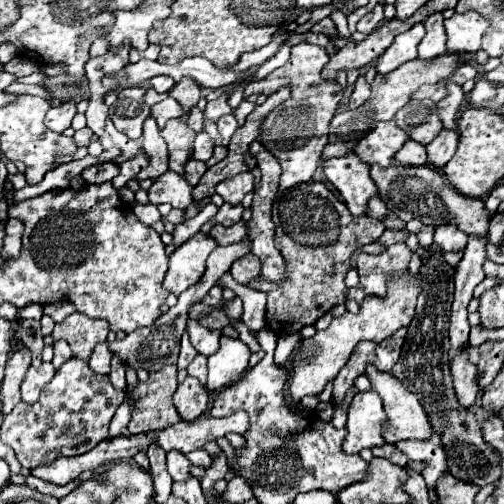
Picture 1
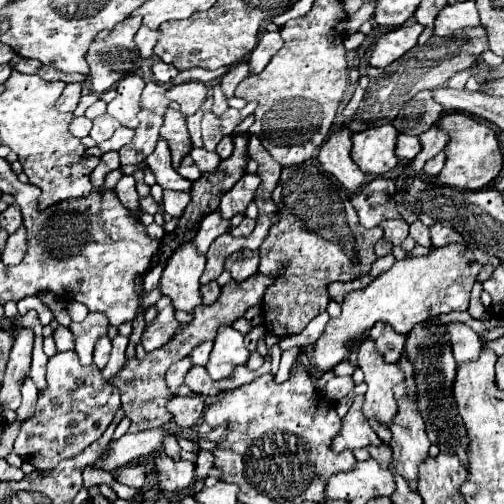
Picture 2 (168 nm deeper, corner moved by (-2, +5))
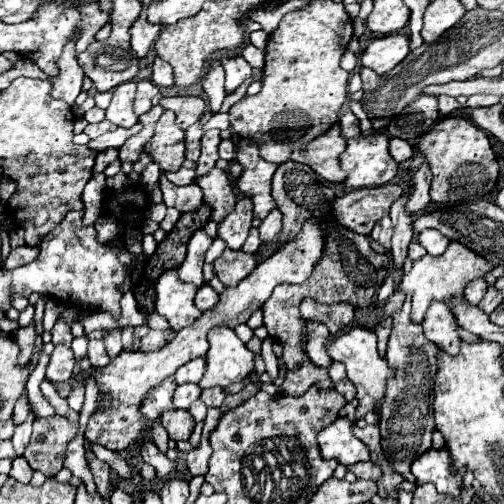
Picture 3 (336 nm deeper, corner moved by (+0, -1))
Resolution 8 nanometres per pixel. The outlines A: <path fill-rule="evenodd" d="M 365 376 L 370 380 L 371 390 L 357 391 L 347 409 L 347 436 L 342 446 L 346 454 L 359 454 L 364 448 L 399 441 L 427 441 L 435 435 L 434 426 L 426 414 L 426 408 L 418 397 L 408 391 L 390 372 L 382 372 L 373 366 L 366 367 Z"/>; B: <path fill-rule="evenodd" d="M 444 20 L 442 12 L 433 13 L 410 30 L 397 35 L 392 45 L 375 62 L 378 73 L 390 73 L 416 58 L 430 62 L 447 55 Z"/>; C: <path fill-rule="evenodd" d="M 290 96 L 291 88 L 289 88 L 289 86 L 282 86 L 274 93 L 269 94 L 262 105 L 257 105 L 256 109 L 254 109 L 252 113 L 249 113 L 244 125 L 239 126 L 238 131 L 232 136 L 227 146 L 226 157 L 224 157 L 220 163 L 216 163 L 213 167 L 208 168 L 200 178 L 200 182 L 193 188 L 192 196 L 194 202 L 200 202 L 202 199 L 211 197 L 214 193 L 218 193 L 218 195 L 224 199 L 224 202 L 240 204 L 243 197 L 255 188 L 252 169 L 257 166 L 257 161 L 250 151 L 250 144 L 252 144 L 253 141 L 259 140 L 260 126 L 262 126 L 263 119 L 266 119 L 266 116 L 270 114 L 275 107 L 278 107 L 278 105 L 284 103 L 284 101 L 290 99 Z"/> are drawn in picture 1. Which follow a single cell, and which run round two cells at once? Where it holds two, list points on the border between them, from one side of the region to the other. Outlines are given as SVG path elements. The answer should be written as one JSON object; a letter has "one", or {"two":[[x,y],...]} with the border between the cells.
{"A":{"two":[[370,390],[378,395],[385,410],[387,424],[382,430],[382,438],[385,441]]},"B":{"two":[[423,21],[425,32],[416,47],[418,57]]},"C":{"two":[[251,172],[245,170],[224,178],[214,188],[215,192]]}}

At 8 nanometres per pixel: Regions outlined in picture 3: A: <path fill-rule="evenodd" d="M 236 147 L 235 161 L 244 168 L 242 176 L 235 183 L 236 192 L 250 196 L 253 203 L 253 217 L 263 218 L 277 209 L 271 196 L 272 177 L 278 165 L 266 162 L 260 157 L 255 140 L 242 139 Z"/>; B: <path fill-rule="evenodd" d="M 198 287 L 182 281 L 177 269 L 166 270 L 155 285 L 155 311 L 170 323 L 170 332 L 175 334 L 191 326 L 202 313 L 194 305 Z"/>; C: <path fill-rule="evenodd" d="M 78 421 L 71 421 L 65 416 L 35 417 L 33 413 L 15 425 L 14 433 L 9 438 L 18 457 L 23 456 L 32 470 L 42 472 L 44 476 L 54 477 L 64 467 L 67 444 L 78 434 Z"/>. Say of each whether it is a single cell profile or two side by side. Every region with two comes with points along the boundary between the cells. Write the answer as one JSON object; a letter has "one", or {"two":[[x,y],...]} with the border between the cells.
{"A":"one","B":"one","C":{"two":[[35,417],[32,423],[29,442],[22,452],[23,455]]}}

